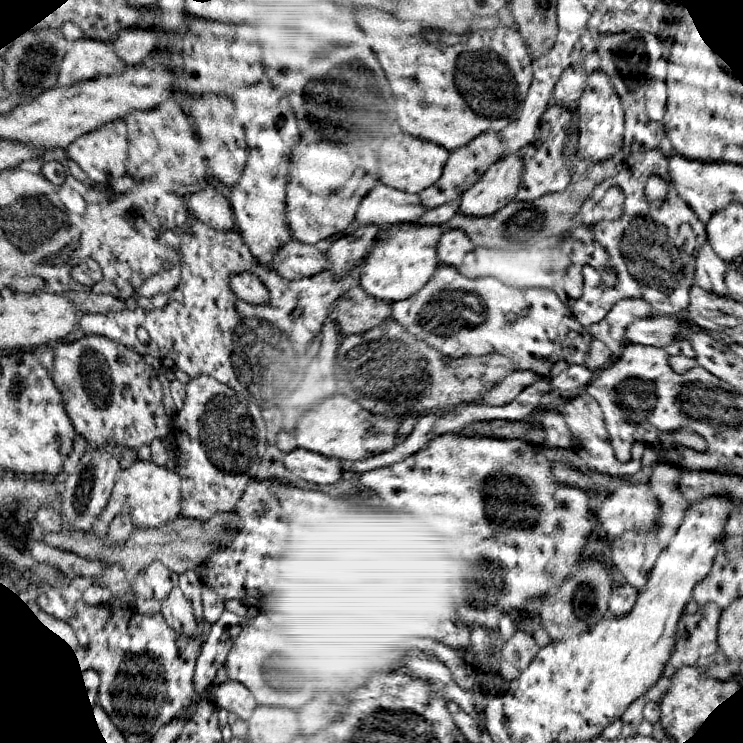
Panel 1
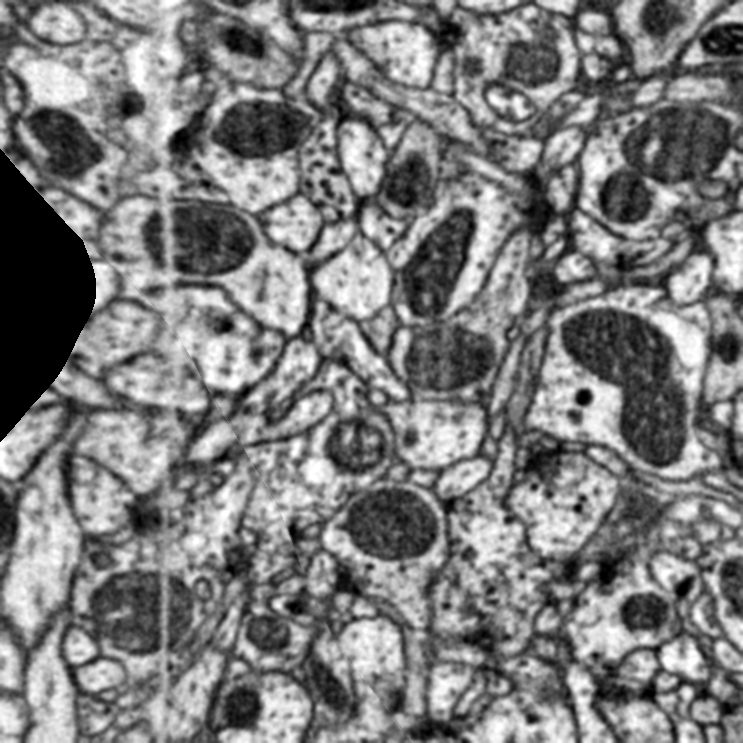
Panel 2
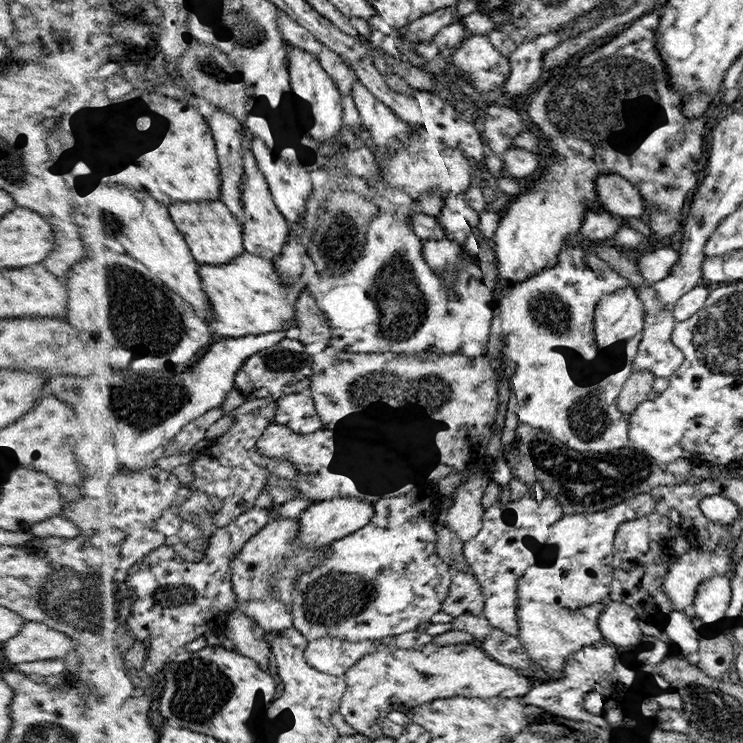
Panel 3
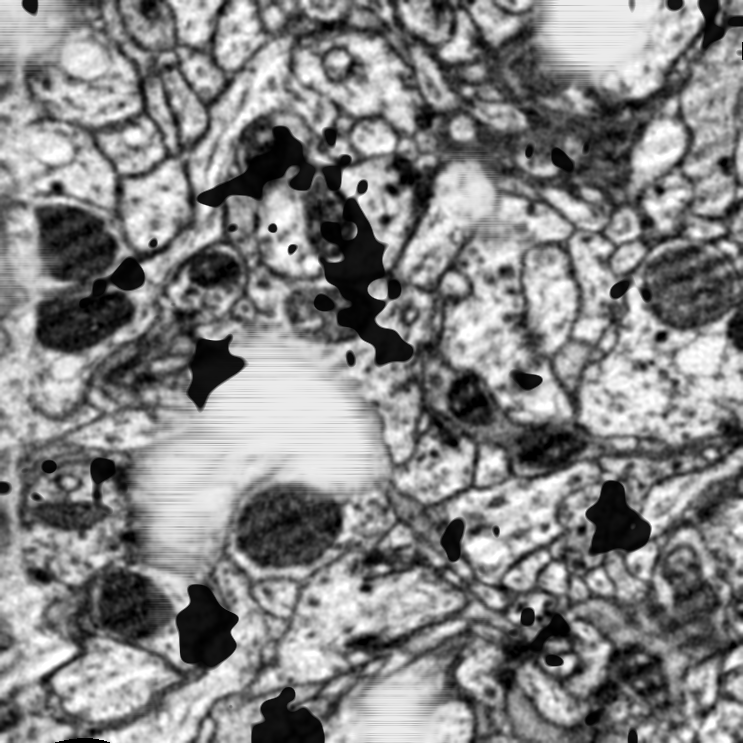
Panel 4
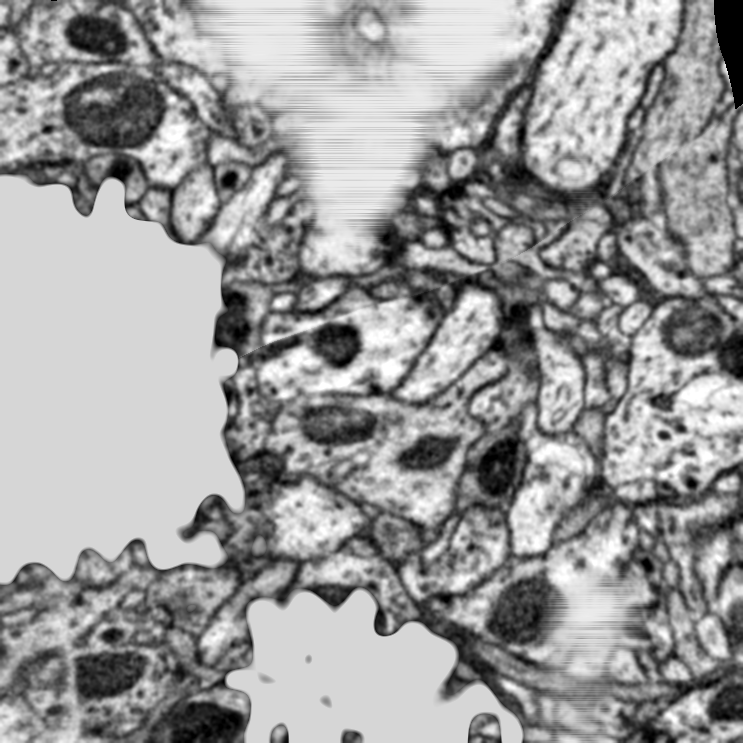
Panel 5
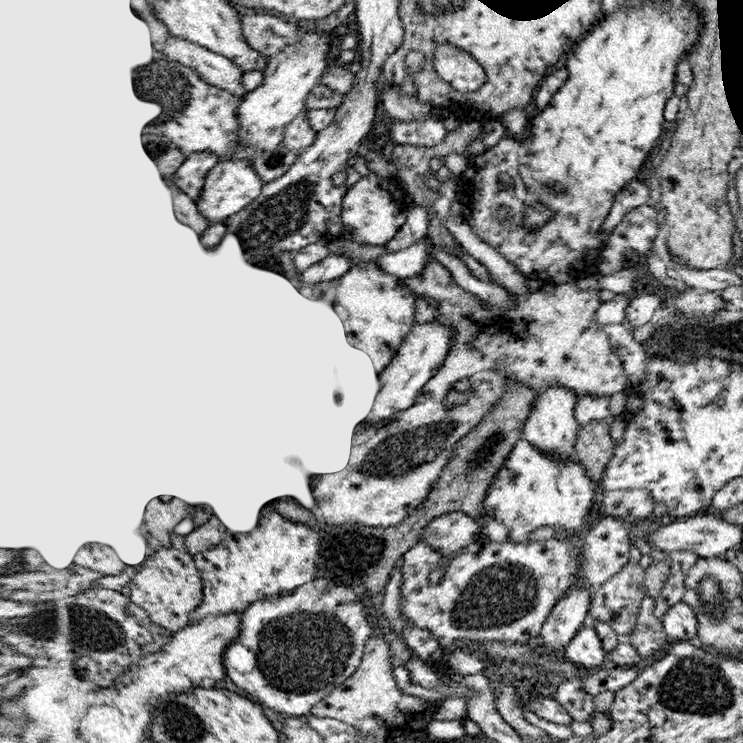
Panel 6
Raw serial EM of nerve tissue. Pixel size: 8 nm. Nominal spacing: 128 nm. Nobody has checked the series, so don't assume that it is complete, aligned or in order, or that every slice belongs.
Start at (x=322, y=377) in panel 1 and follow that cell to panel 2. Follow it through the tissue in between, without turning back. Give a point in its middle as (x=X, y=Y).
(x=336, y=337)

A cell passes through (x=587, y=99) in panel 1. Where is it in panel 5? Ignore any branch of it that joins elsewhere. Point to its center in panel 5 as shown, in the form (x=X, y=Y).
(x=196, y=203)

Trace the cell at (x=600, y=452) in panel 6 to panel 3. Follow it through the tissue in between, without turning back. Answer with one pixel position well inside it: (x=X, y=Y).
(x=641, y=383)

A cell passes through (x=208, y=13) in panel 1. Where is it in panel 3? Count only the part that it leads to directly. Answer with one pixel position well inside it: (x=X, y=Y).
(x=21, y=239)

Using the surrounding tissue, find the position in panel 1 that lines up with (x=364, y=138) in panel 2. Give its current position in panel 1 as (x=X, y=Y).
(x=521, y=167)

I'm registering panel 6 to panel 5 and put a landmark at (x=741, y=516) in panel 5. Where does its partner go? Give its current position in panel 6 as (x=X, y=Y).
(x=735, y=524)

